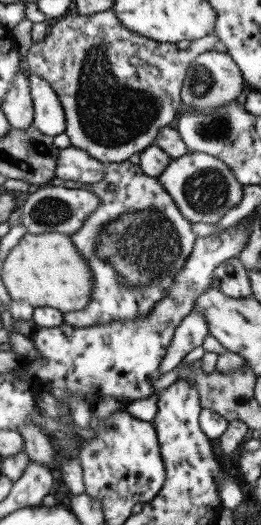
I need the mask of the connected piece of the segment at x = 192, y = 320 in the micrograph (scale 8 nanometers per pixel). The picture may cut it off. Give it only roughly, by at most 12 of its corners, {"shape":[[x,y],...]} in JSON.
{"shape":[[195,309],[174,328],[159,374],[180,365],[207,334]]}

